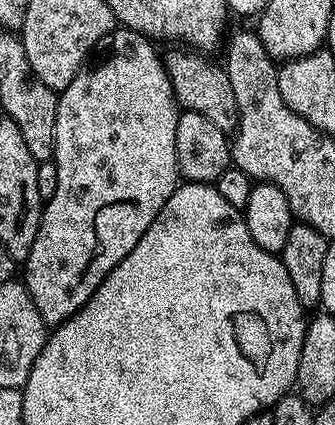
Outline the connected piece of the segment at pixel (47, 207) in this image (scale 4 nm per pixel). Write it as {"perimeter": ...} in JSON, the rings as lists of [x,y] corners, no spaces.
{"perimeter":[[[114,30],[107,43],[109,52],[93,68],[90,66],[88,69],[83,69],[77,74],[75,81],[71,81],[71,85],[67,85],[67,89],[58,94],[57,112],[55,113],[55,149],[51,161],[57,166],[59,185],[55,185],[55,197],[44,200],[41,208],[39,233],[35,233],[35,245],[31,245],[31,253],[23,260],[25,288],[31,293],[46,328],[58,327],[73,315],[80,313],[90,297],[99,289],[99,285],[103,285],[103,281],[111,273],[111,269],[115,269],[115,265],[119,265],[119,261],[123,261],[123,257],[127,257],[127,253],[131,253],[131,249],[135,249],[135,245],[139,245],[139,237],[143,237],[143,233],[147,233],[151,221],[155,221],[155,217],[161,212],[163,205],[167,205],[167,201],[179,186],[177,154],[175,153],[175,129],[177,128],[179,104],[173,95],[171,81],[165,71],[162,56],[159,51],[157,55],[156,49],[152,46],[156,47],[138,31]]]}

